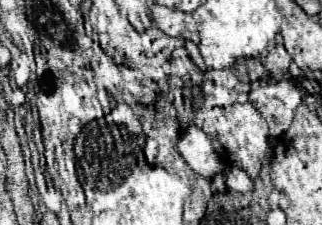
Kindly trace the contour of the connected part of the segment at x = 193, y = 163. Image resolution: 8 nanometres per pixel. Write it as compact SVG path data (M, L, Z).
M198 127L186 129L186 133L178 141L178 149L186 159L186 163L206 179L212 179L214 175L224 171L224 163L220 155L212 149L210 139Z

